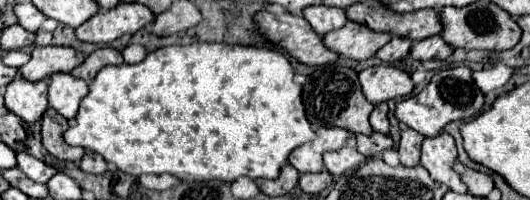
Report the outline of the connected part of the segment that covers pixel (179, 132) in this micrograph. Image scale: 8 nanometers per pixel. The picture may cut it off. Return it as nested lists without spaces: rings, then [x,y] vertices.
[[[223,43],[171,45],[149,53],[137,65],[107,65],[89,85],[77,117],[63,133],[67,145],[91,149],[119,171],[139,177],[143,173],[169,173],[181,181],[235,181],[237,177],[275,179],[289,153],[313,141],[315,133],[305,117],[301,87],[293,81],[287,57],[265,47]]]

